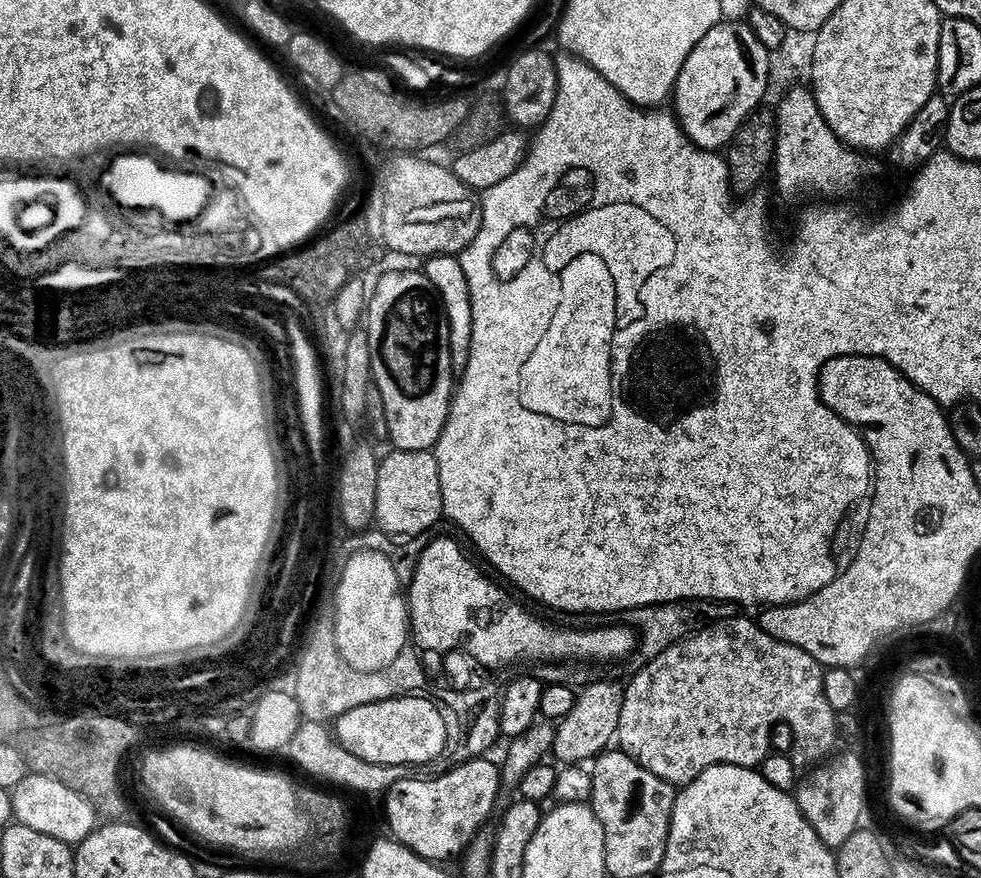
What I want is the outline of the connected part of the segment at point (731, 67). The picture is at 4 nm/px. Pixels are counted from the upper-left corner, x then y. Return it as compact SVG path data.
M710 30L690 54L675 80L674 91L674 111L684 112L688 132L692 132L700 144L708 144L709 148L712 144L724 144L724 140L732 136L732 128L744 120L744 112L748 112L752 100L732 100L732 84L736 84L736 88L748 84L748 68L756 68L760 56L764 56L764 52L720 52L724 40L716 40L716 36L720 36L720 32Z

